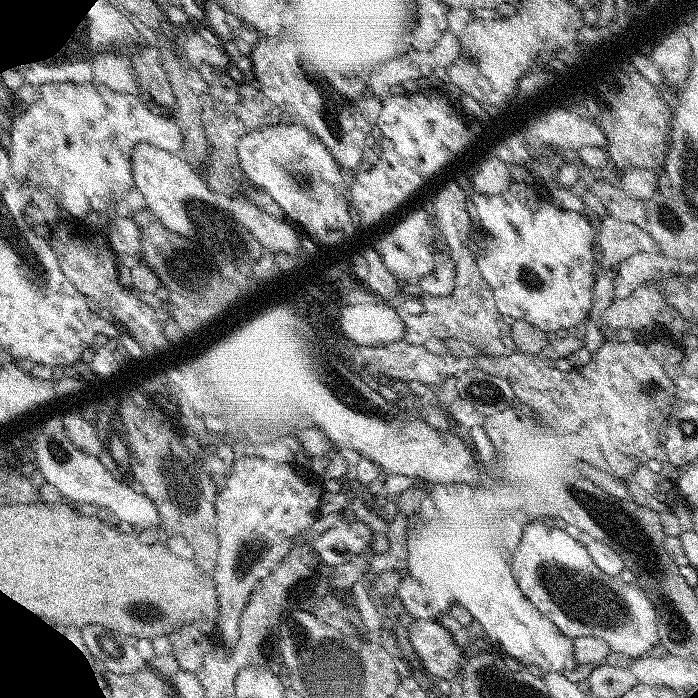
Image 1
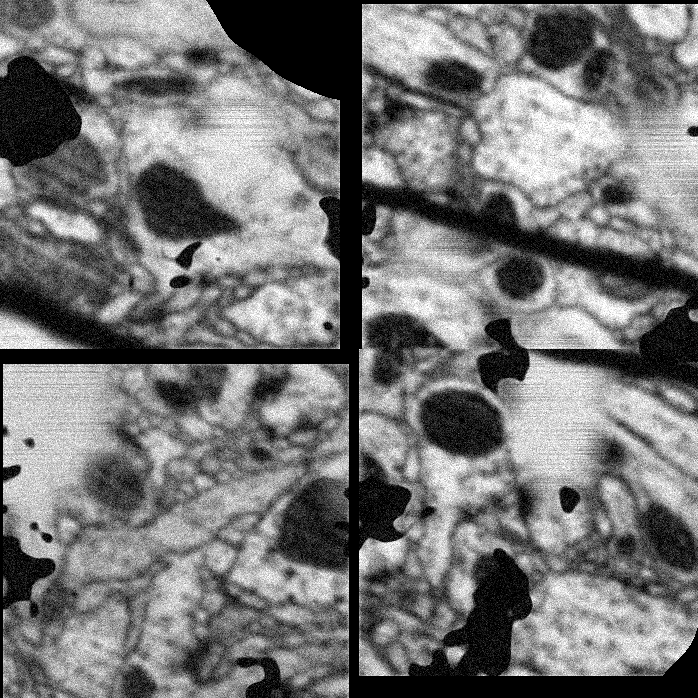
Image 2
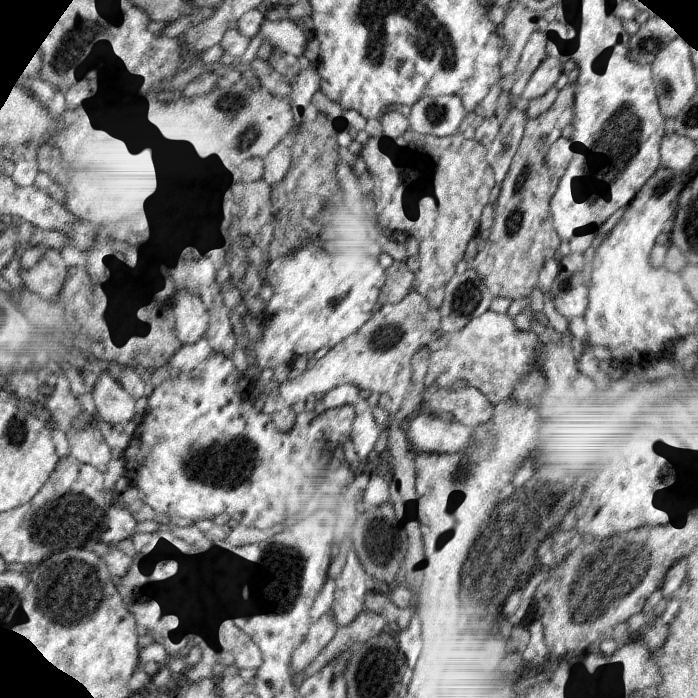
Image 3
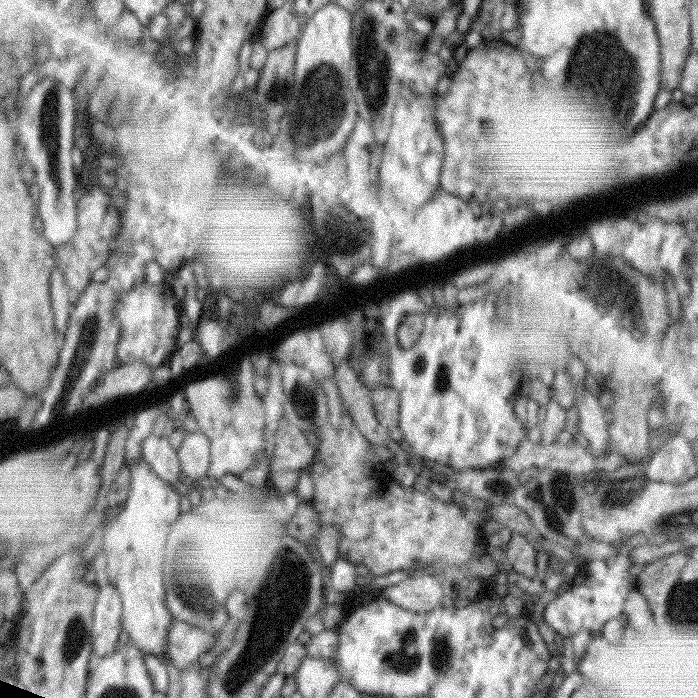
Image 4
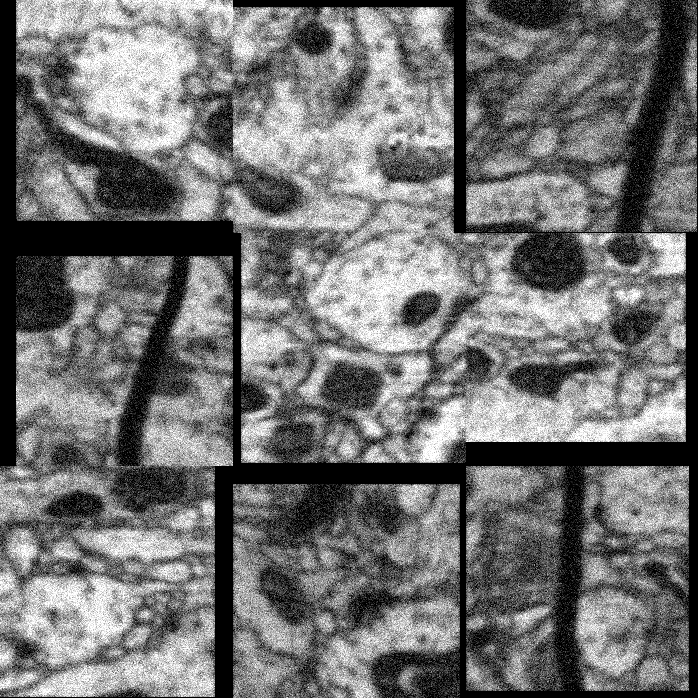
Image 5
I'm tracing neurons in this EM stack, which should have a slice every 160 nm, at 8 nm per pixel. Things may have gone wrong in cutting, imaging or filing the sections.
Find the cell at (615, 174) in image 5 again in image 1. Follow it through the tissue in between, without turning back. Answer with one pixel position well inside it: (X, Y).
(562, 128)

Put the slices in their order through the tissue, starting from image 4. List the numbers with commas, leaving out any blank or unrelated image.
4, 1, 3, 5, 2

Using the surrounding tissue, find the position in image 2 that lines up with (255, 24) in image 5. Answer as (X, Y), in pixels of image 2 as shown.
(547, 604)

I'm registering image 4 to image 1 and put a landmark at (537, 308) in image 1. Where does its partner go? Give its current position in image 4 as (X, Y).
(424, 409)

